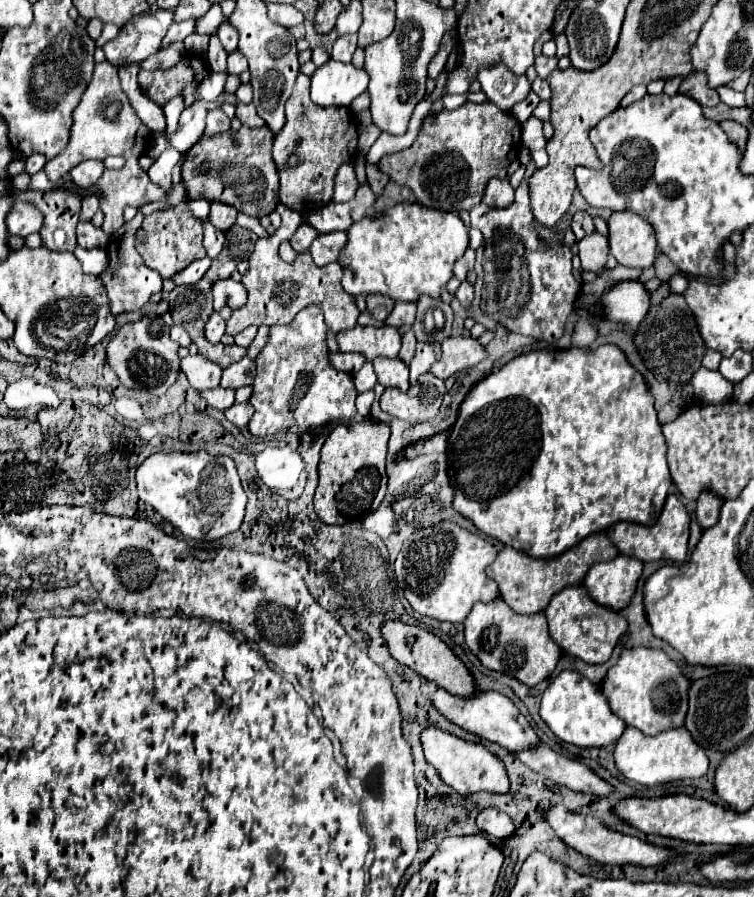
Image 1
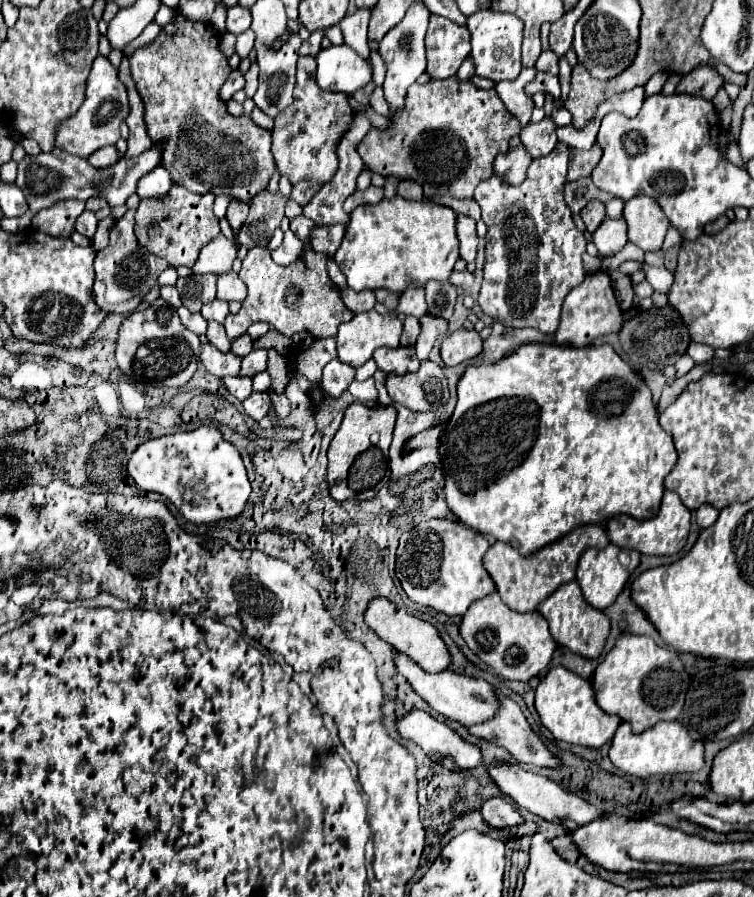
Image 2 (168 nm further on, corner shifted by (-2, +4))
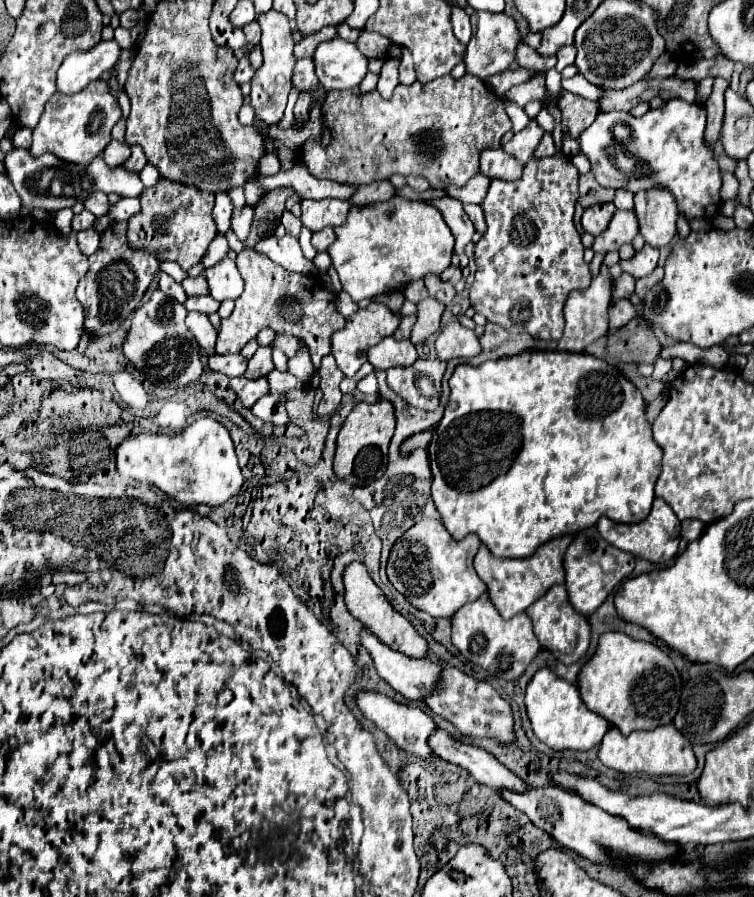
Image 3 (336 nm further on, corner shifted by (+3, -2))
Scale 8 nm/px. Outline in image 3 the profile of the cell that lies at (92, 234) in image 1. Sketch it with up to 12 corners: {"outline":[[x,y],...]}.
{"outline":[[88,210],[74,216],[72,230],[88,230],[94,222]]}

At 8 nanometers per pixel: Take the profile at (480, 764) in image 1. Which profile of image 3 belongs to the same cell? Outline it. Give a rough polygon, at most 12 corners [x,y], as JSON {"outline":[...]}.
{"outline":[[360,692],[358,706],[404,752],[434,756],[436,724],[418,706]]}

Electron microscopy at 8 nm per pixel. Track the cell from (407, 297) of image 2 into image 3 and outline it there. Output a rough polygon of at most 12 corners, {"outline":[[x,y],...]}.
{"outline":[[424,280],[410,282],[404,298],[418,304],[428,296]]}

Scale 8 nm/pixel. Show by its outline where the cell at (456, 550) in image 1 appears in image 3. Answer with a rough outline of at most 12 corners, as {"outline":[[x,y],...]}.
{"outline":[[420,520],[392,546],[388,580],[452,618],[486,592],[480,538]]}

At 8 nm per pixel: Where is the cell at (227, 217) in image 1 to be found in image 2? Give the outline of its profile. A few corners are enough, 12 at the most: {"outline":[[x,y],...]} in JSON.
{"outline":[[233,200],[227,218],[235,232],[247,220],[249,204]]}

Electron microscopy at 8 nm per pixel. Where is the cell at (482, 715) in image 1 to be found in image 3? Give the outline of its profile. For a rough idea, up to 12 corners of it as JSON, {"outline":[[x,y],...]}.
{"outline":[[370,630],[360,640],[380,678],[406,700],[424,704],[440,680],[428,658],[408,658]]}

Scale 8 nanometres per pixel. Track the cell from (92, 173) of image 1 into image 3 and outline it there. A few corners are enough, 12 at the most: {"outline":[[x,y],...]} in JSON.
{"outline":[[112,140],[102,152],[108,166],[120,166],[130,156],[126,142]]}

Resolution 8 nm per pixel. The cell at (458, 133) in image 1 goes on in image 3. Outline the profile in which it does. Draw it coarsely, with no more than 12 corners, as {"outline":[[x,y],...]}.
{"outline":[[470,74],[326,92],[316,178],[462,188],[512,130]]}

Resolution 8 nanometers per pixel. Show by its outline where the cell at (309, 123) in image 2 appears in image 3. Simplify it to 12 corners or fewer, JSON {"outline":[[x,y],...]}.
{"outline":[[312,58],[296,62],[292,86],[318,94],[318,80]]}

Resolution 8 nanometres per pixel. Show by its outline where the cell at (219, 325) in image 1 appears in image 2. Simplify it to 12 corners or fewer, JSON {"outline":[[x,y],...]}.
{"outline":[[225,300],[203,304],[201,314],[205,320],[223,322],[229,314]]}

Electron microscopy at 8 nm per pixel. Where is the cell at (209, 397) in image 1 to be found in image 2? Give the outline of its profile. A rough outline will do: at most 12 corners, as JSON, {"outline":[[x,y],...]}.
{"outline":[[223,378],[227,390],[239,400],[253,392],[253,378]]}

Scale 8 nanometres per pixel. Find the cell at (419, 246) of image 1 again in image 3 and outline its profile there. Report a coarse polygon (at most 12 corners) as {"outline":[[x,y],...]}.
{"outline":[[428,202],[350,208],[328,254],[354,302],[442,274]]}

